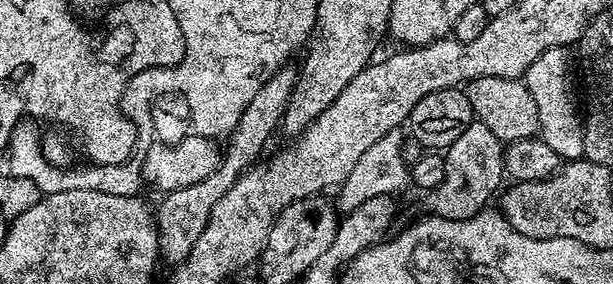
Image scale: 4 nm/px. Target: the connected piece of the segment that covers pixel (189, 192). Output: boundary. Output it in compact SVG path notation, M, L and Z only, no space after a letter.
M286 64L272 74L261 85L259 92L251 96L251 104L243 108L239 124L228 135L229 147L224 147L223 157L215 172L199 180L199 184L168 191L161 202L161 207L155 210L157 223L157 244L162 255L170 254L173 260L186 258L195 246L195 240L199 240L199 232L207 226L207 220L211 216L211 208L223 200L227 188L235 182L238 175L248 170L262 157L261 149L269 142L273 129L281 126L281 117L285 114L287 100L291 100L291 92L297 83L297 70L292 65Z

